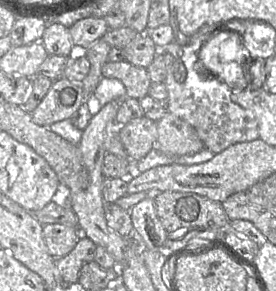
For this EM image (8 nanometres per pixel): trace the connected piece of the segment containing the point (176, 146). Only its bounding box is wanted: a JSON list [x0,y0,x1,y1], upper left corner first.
[155,113,204,156]

